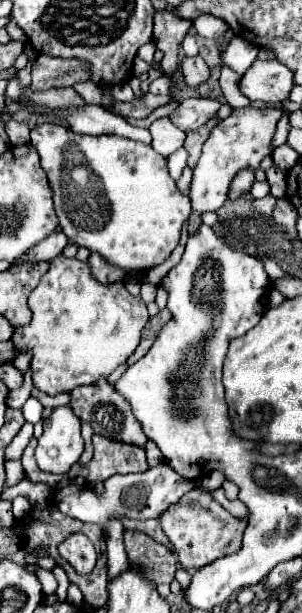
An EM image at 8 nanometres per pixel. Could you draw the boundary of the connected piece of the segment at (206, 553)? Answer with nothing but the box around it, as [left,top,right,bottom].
[159,491,247,569]

